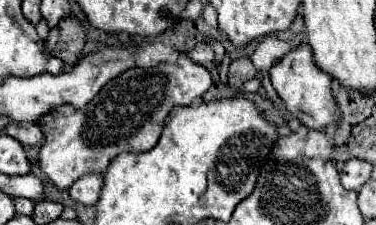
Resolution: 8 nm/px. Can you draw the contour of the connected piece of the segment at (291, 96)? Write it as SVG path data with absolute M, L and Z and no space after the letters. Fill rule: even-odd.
M302 44L294 50L290 50L276 66L270 70L270 80L278 96L282 98L286 110L298 118L306 128L310 130L326 130L328 126L340 124L340 110L336 104L336 98L330 90L330 76L316 68L312 50L308 44Z

